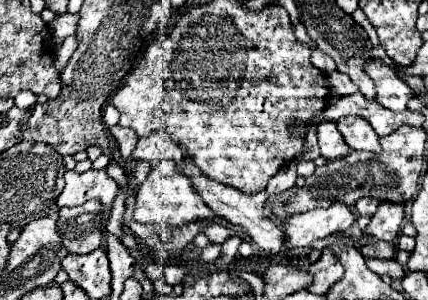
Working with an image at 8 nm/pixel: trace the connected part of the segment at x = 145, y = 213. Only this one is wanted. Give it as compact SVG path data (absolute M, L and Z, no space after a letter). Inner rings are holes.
M161 161L157 167L151 169L147 179L137 189L135 221L181 227L193 219L213 219L213 213L211 209L207 209L199 193L195 193L191 179L179 173L175 161Z

